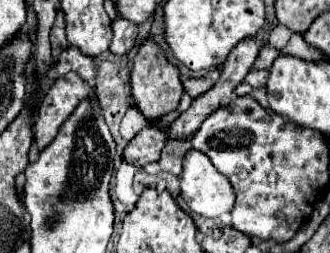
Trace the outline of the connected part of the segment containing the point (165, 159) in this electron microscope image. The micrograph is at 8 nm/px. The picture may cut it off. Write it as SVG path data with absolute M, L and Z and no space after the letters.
M169 140L161 152L159 158L159 168L161 172L171 172L175 176L181 174L181 160L185 156L187 150L191 150L193 146L189 144L189 140Z

